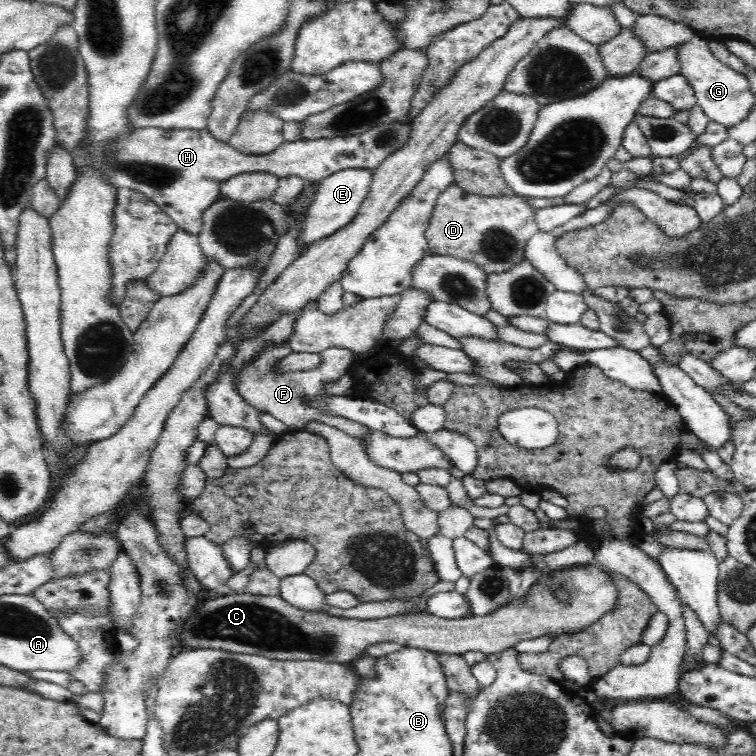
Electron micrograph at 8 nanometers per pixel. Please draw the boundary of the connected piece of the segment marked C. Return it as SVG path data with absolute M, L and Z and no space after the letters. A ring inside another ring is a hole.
M588 564L588 566L572 566L562 568L556 572L550 572L546 578L541 578L528 590L526 600L514 600L492 614L486 616L470 615L464 618L440 618L426 611L419 613L404 613L386 618L360 620L354 618L342 618L329 615L324 611L308 612L300 610L288 604L280 595L262 596L250 593L234 593L204 600L194 608L184 622L175 626L176 640L188 648L198 650L212 648L214 650L226 650L240 654L257 654L278 660L297 661L324 661L324 662L346 662L355 661L366 652L368 646L377 642L397 642L403 647L424 648L436 653L450 653L463 655L469 650L479 650L484 654L494 654L507 648L514 647L521 640L532 640L544 634L551 634L553 640L556 635L562 633L573 633L582 630L596 622L603 614L612 611L617 601L617 590L612 582L610 572L602 570L599 565ZM564 587L570 593L570 600L564 604L555 597L555 592Z

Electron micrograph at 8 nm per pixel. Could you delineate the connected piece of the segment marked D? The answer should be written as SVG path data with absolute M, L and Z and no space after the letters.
M455 182L447 186L436 201L436 208L429 219L426 239L434 255L448 255L475 262L488 275L511 270L516 264L525 260L527 243L539 232L535 222L537 208L531 206L526 197L513 195L480 195L466 192Z

